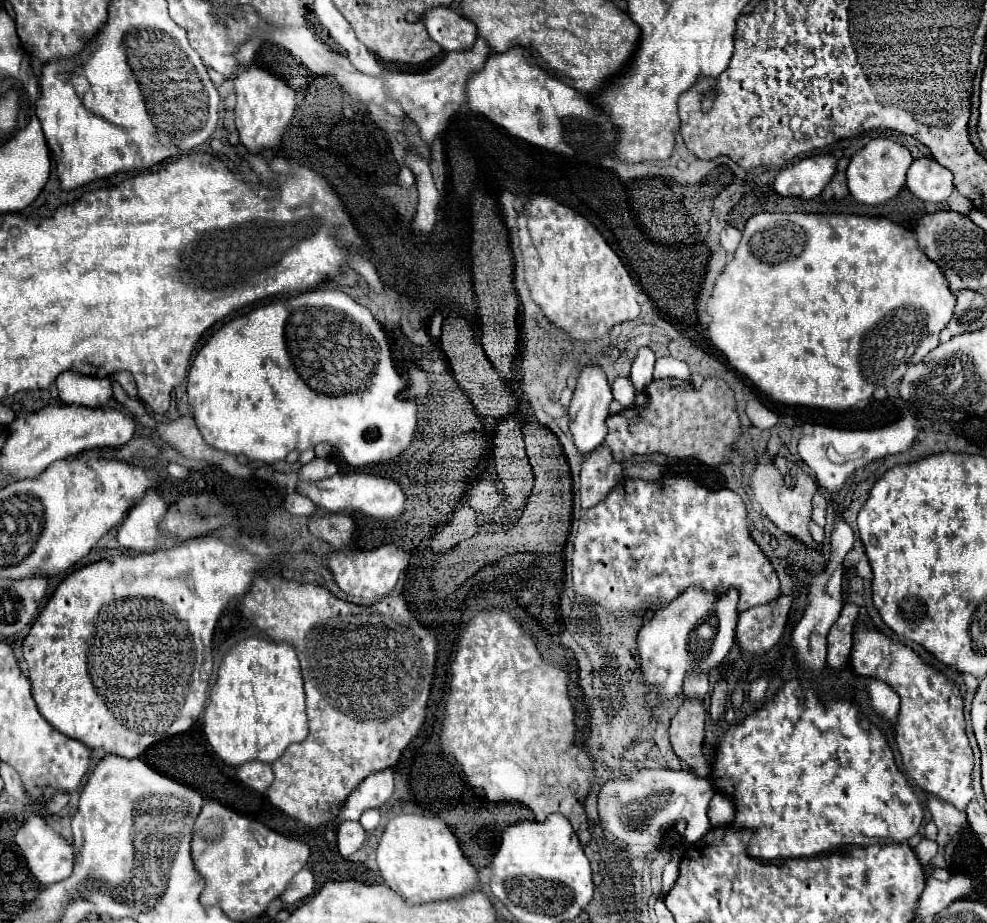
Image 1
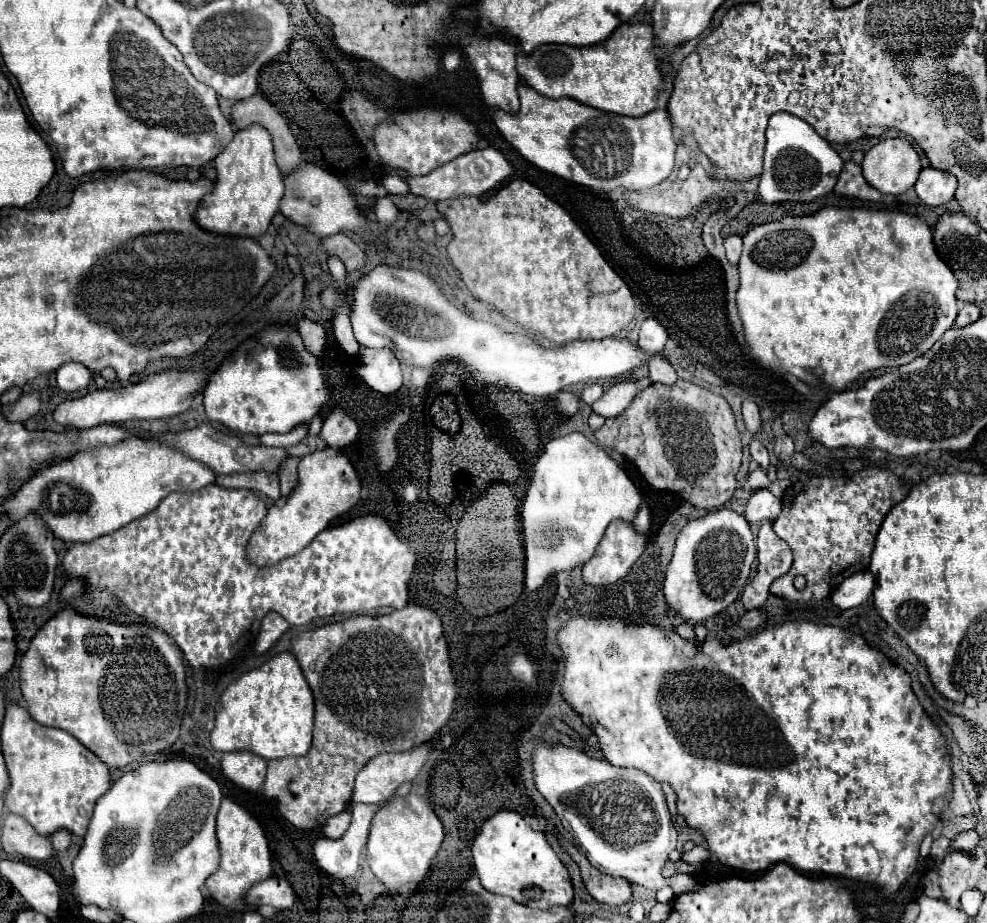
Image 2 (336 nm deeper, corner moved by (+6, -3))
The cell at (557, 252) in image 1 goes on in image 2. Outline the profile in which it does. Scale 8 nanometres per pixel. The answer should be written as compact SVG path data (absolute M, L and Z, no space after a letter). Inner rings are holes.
M513 179L489 199L465 195L463 199L439 201L437 209L453 229L455 237L449 245L449 257L459 269L465 287L509 319L545 335L553 343L605 339L619 335L633 321L635 301L627 283L605 263L599 249L563 207L551 201L533 183Z

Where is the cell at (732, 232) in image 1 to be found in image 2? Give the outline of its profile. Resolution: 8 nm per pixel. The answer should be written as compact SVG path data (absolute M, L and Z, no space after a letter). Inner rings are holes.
M729 235L727 239L725 239L725 251L727 251L727 259L731 261L731 263L737 263L739 261L739 257L741 257L741 237L739 235Z

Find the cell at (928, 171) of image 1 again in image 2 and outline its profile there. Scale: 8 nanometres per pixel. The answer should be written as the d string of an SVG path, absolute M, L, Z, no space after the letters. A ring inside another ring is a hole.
M933 167L923 169L915 183L915 193L927 205L949 203L955 195L955 189L957 189L957 179L951 173L945 173Z

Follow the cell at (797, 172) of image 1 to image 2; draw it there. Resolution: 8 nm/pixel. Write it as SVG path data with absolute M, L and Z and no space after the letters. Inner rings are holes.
M775 113L769 119L767 127L765 161L763 173L759 177L759 195L763 197L765 203L783 203L783 201L809 203L833 191L841 167L843 159L803 119L791 113Z

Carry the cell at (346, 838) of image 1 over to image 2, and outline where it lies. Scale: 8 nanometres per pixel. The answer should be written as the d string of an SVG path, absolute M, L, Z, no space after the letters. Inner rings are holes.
M345 809L341 811L339 815L333 815L327 825L323 827L323 833L329 837L329 839L341 839L345 833L347 833L347 827L351 823L351 809Z

